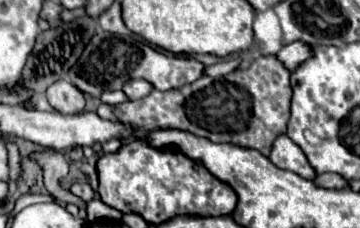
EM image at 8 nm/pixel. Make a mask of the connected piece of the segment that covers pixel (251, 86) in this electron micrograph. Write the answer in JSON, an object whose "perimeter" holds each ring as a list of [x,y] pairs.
{"perimeter":[[[258,56],[246,70],[236,70],[228,76],[202,76],[198,82],[186,84],[178,90],[152,90],[146,98],[128,100],[122,104],[100,104],[98,116],[106,120],[120,120],[142,130],[174,126],[202,134],[212,142],[238,142],[238,146],[254,146],[268,156],[276,136],[286,132],[290,116],[290,72],[274,56]]]}

